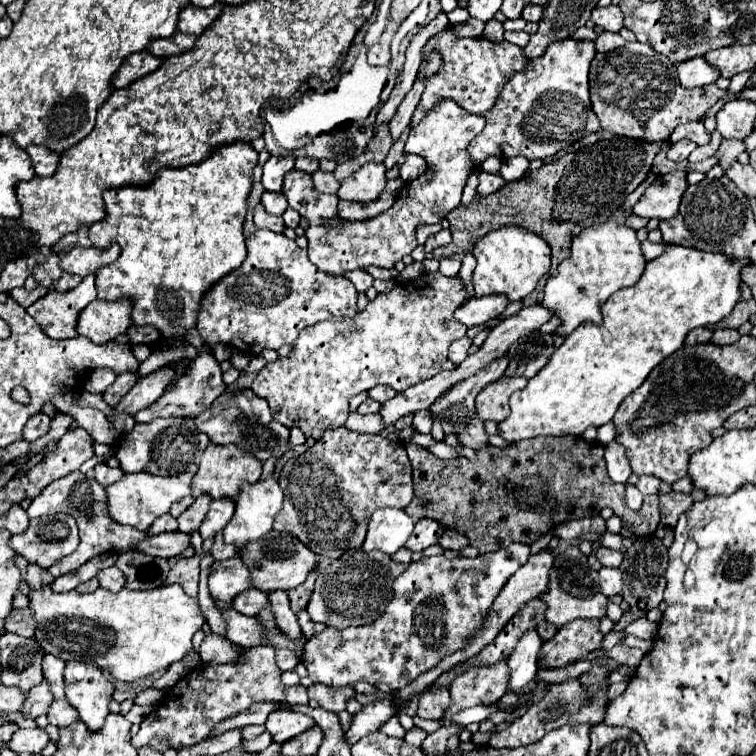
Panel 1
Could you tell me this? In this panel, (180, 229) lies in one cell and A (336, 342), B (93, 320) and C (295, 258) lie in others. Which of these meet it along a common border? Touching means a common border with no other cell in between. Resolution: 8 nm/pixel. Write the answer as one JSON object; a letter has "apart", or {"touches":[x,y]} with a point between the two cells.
{"A":"apart","B":{"touches":[119,299]},"C":{"touches":[220,279]}}

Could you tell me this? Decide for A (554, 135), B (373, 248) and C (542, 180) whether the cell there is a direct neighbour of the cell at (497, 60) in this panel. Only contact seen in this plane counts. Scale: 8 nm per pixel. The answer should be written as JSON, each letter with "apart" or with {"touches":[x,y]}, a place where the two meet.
{"A":{"touches":[504,86]},"B":{"touches":[453,102]},"C":"apart"}

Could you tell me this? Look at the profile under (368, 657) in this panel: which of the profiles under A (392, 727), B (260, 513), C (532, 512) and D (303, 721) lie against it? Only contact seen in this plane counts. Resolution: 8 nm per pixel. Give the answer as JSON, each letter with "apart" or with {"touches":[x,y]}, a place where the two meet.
{"A":"apart","B":"apart","C":{"touches":[504,546]},"D":"apart"}

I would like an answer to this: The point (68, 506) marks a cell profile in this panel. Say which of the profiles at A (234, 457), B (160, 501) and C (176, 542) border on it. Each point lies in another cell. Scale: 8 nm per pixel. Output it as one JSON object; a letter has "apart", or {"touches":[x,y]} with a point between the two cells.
{"A":"apart","B":{"touches":[117,521]},"C":{"touches":[141,541]}}

